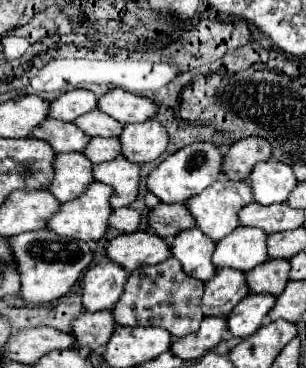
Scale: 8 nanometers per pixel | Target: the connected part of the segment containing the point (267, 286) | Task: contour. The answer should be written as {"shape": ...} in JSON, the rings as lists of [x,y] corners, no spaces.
{"shape":[[[268,259],[262,265],[246,273],[246,281],[252,293],[270,293],[280,295],[288,283],[290,263],[286,259]]]}

